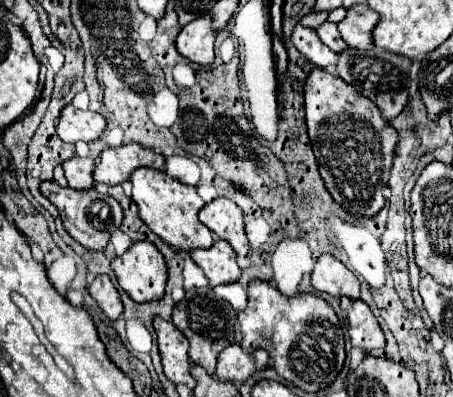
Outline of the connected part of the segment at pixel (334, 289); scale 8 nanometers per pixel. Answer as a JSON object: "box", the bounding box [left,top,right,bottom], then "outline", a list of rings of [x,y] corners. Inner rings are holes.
{"box":[312,254,360,296],"outline":[[[322,254],[312,270],[312,286],[330,296],[360,296],[360,280],[334,256]]]}

